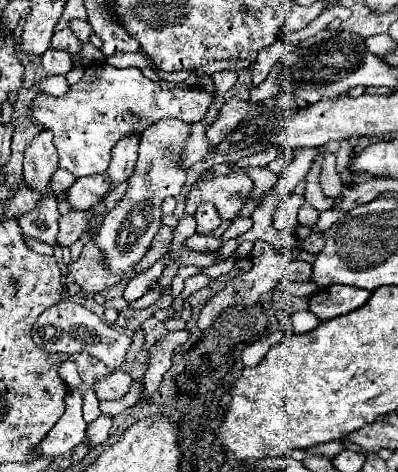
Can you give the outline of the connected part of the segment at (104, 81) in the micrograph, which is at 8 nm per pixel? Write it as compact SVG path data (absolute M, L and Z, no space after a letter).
M108 63L86 67L84 77L72 85L66 95L52 97L40 93L28 107L28 117L40 129L54 133L54 147L58 149L58 167L74 173L74 177L106 173L112 147L128 137L142 135L150 125L162 119L182 119L198 123L206 117L214 95L204 89L162 89L142 75L138 67L118 69Z

